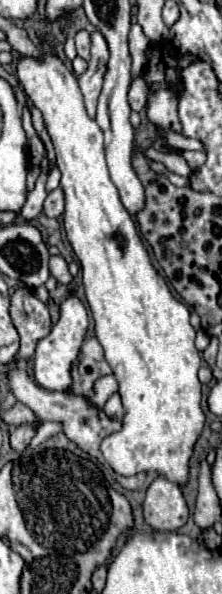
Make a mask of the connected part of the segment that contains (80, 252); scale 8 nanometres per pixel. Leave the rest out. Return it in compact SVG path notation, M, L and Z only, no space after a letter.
M42 41L42 53L44 53L44 61L36 61L36 59L30 59L30 57L22 57L18 61L18 81L22 83L26 95L32 99L32 103L42 111L44 115L44 123L46 123L46 129L52 137L52 143L54 143L54 151L56 151L56 165L62 173L62 189L64 189L64 195L66 195L66 211L64 211L64 227L66 227L66 235L68 235L68 241L80 261L80 267L82 267L82 275L84 275L84 289L86 289L86 299L88 299L88 305L90 305L90 311L92 311L92 317L94 317L94 323L96 323L96 339L100 341L102 349L104 349L104 355L106 355L106 361L118 381L118 393L122 397L122 405L124 405L124 417L122 417L122 429L108 435L102 445L100 445L100 451L104 455L104 459L108 461L108 465L118 473L118 475L136 475L140 471L154 471L154 473L160 473L164 475L168 481L176 483L178 487L184 487L188 483L188 477L190 477L190 457L194 453L194 445L196 441L200 439L202 435L202 429L204 429L204 421L206 421L206 415L202 411L202 385L198 381L198 369L200 369L200 351L194 347L194 337L196 337L196 331L194 327L190 325L190 311L184 303L180 303L168 289L166 281L158 275L158 271L152 267L150 263L150 257L148 257L148 251L144 249L142 245L142 239L136 231L136 225L134 225L134 219L130 217L130 213L126 213L126 207L122 205L120 201L120 195L118 195L118 189L116 185L110 181L110 175L108 175L108 167L106 167L106 157L104 157L104 139L102 139L102 129L98 129L98 123L94 119L90 119L86 115L86 109L84 109L84 101L82 101L82 93L80 93L80 87L78 87L78 81L76 81L76 75L64 67L64 63L60 59L56 59L50 51L48 51L48 45Z

